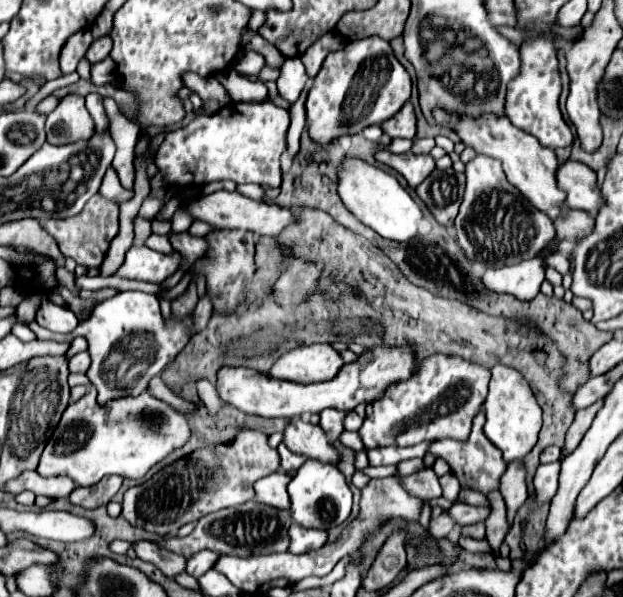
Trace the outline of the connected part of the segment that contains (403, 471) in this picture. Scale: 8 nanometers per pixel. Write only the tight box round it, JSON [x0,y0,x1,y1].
[397,458,426,476]

